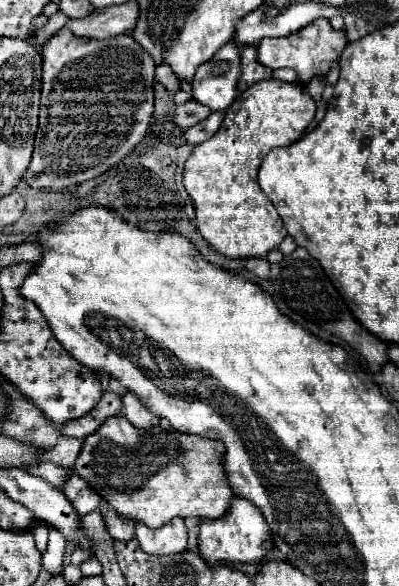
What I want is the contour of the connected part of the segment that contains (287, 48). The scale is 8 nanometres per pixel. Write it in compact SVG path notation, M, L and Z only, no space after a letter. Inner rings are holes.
M318 18L308 24L304 30L298 30L286 38L264 38L258 44L258 62L276 70L276 68L292 68L298 74L298 84L306 86L314 76L326 76L330 68L338 62L340 52L348 44L344 30L334 30L328 20Z

